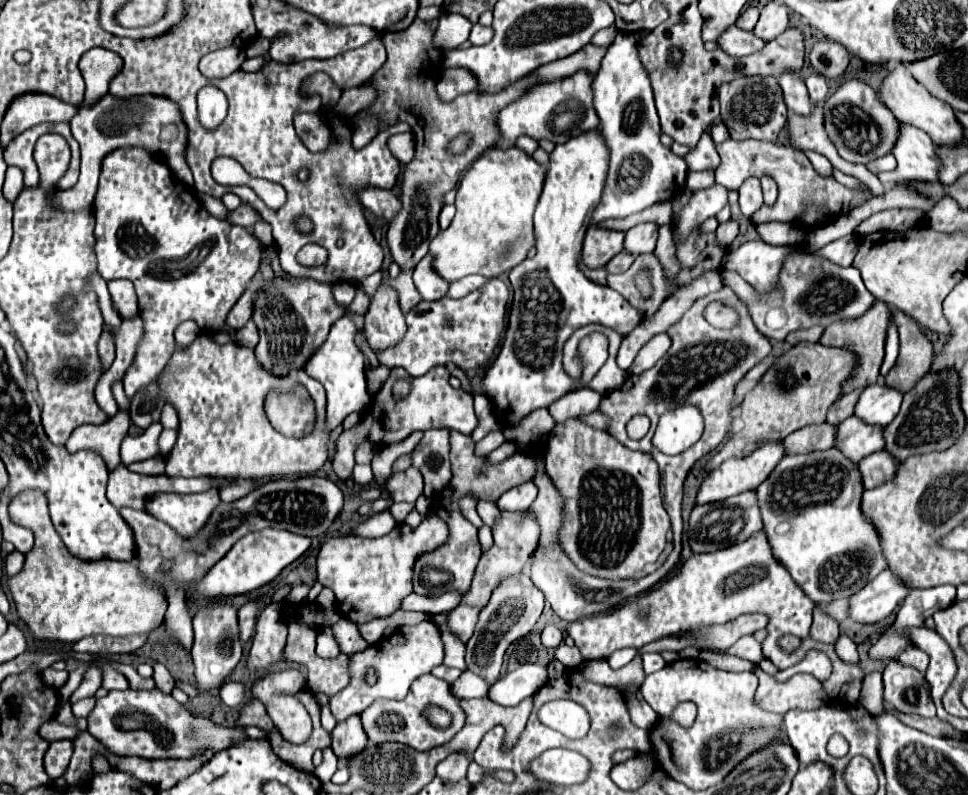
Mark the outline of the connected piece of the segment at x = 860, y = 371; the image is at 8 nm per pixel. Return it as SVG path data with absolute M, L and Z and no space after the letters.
M875 302L869 312L865 312L857 320L847 320L847 322L835 322L829 328L825 328L821 336L821 344L825 346L837 346L837 348L849 348L857 356L857 368L853 376L843 384L843 394L849 394L853 390L863 390L871 384L877 382L879 376L879 366L883 362L883 346L885 346L885 336L887 336L887 326L891 322L891 312L885 302Z

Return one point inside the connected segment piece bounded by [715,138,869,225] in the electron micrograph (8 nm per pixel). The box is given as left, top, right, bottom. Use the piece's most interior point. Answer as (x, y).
(798, 184)

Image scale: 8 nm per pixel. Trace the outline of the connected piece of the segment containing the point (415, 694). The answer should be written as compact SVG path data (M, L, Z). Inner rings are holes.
M425 674L419 676L409 694L401 700L401 702L393 702L393 700L375 700L365 712L361 712L361 720L363 720L363 728L371 740L373 746L379 746L383 742L401 742L407 744L415 750L431 750L435 746L441 746L445 742L449 742L465 724L465 714L459 706L459 698L455 698L451 694L451 686L445 680L435 678L433 674ZM427 706L439 706L443 710L447 710L451 714L451 726L447 730L437 730L433 728L433 724L427 722L425 718L425 708Z

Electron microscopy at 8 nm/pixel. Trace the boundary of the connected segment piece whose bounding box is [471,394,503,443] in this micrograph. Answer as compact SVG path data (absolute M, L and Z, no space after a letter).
M475 394L475 412L477 412L477 418L479 418L479 426L471 434L475 443L479 442L489 430L501 430L503 428L497 420L493 404L489 402L489 398L485 394Z

